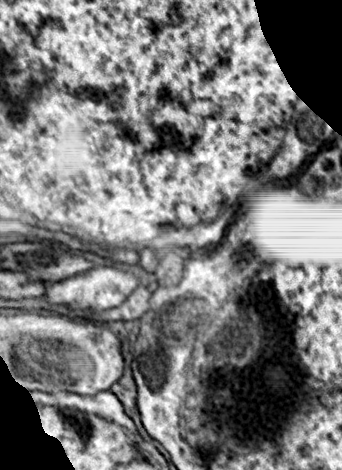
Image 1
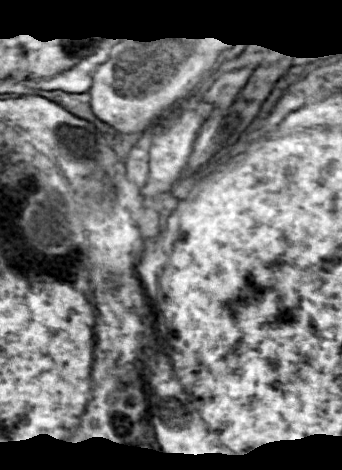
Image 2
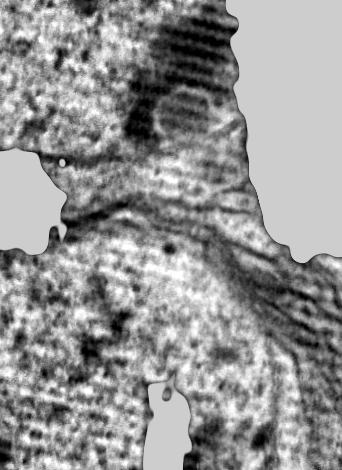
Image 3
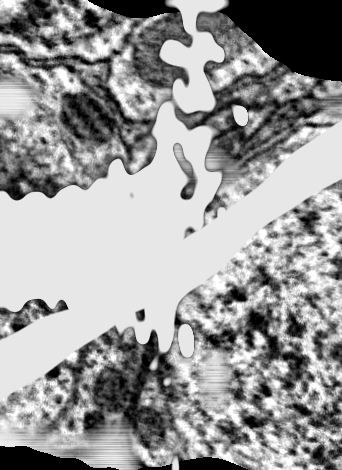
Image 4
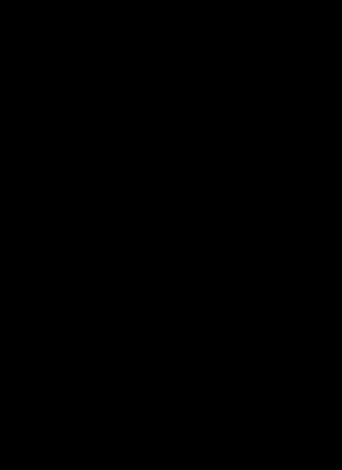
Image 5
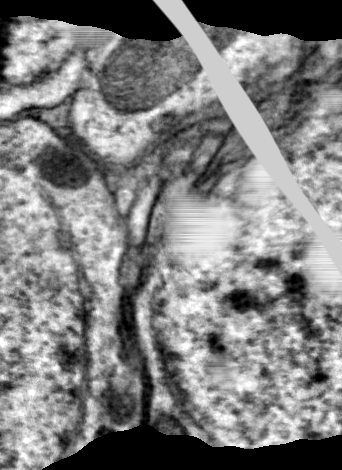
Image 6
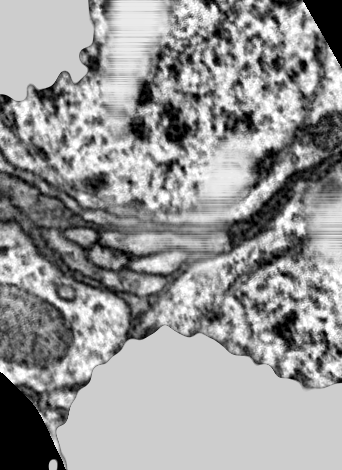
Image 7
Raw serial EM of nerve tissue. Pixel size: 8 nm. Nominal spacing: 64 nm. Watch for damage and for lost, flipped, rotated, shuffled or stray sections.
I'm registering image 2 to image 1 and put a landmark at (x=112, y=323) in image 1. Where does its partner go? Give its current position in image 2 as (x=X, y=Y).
(x=138, y=134)

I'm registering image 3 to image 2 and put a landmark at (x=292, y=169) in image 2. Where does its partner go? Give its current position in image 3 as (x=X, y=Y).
(x=237, y=356)

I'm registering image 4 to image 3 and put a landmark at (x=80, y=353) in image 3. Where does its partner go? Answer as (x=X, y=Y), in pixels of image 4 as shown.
(x=277, y=361)

